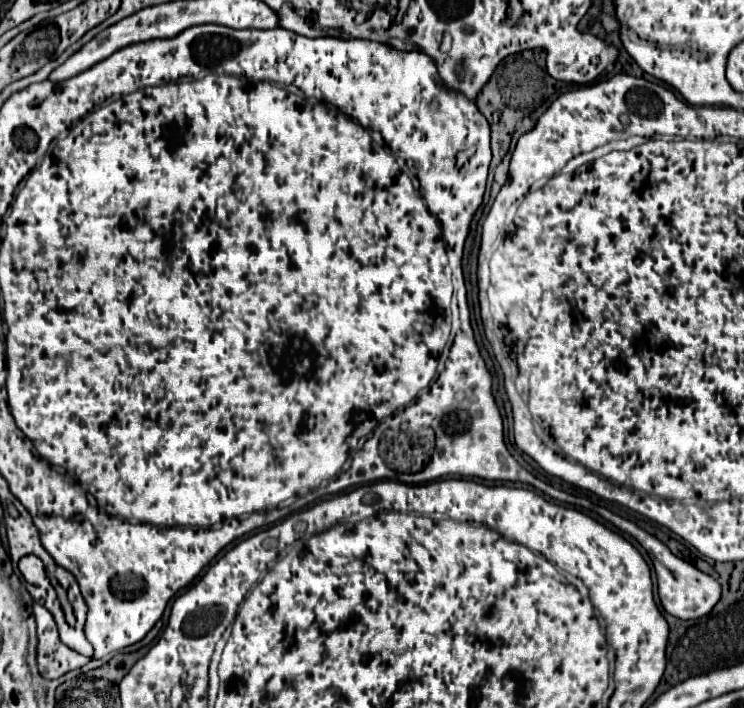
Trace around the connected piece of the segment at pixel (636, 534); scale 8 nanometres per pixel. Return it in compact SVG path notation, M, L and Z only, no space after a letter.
M598 508L598 516L602 516L604 520L608 520L610 524L614 524L618 530L626 530L626 534L630 534L632 538L636 538L646 548L646 552L650 554L650 558L654 562L654 570L656 570L656 578L658 578L660 602L662 602L662 606L664 606L664 610L668 614L672 614L672 616L676 616L680 620L694 620L694 618L706 616L716 606L716 602L720 600L720 584L712 576L700 572L690 562L684 562L684 560L676 558L658 538L650 536L648 532L644 532L642 528L638 528L634 522L624 520L624 518L612 514L606 508Z

